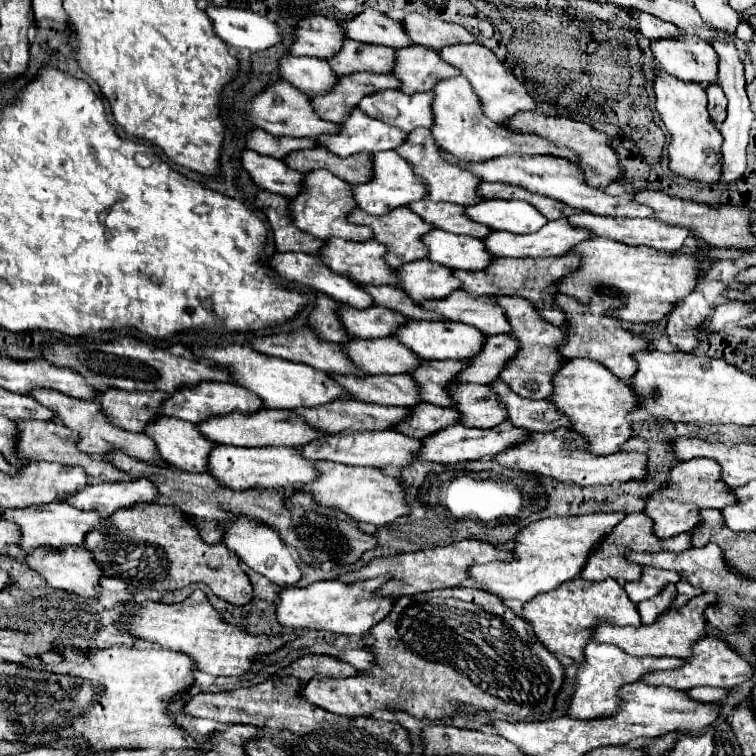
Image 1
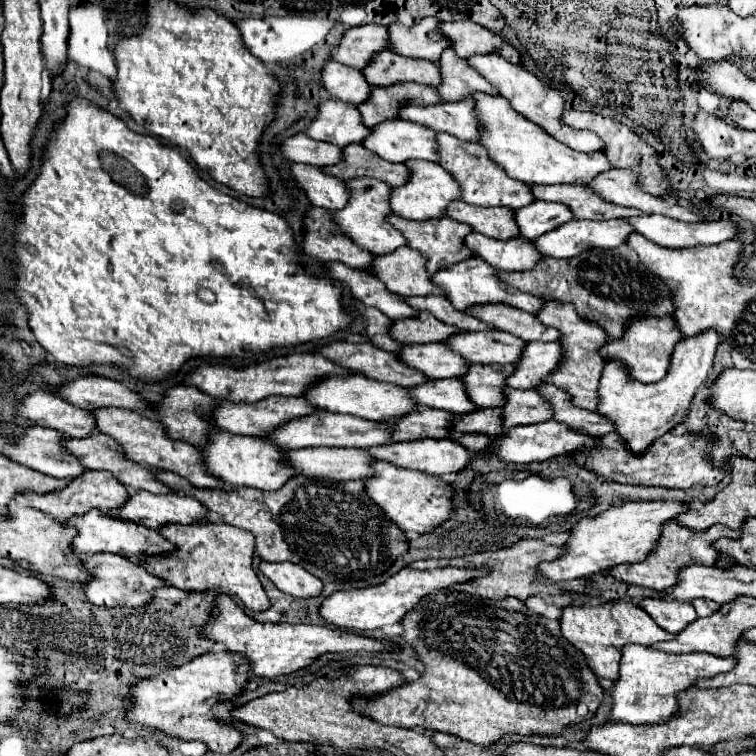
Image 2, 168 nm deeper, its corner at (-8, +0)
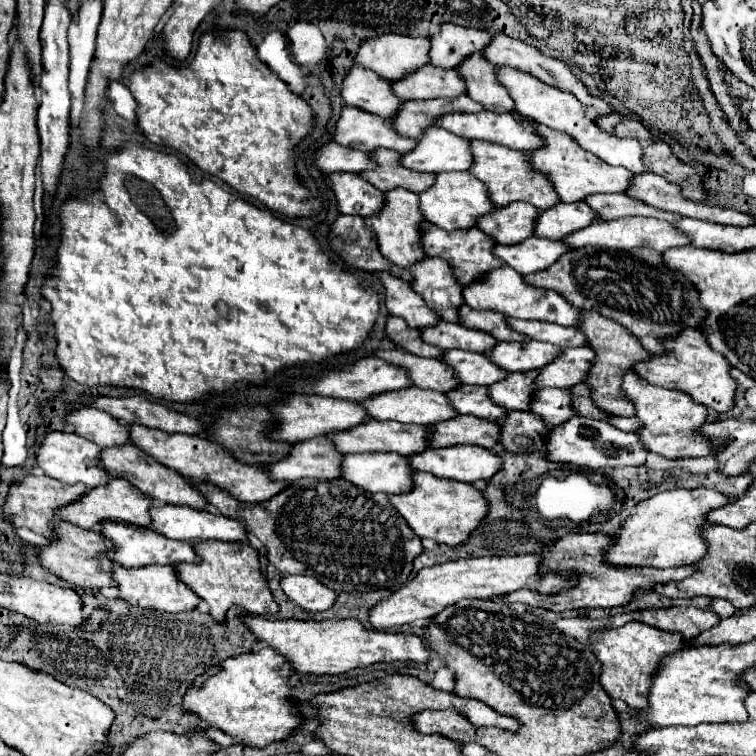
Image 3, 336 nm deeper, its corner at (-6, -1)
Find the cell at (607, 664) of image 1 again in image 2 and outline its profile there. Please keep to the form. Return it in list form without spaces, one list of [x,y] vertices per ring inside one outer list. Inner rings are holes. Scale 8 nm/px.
[[[627,645],[621,657],[619,681],[611,691],[613,695],[613,721],[631,723],[631,725],[657,725],[673,719],[679,709],[677,695],[695,687],[697,679],[715,677],[719,673],[727,673],[735,667],[735,657],[717,657],[709,653],[665,653],[653,647],[643,645]]]

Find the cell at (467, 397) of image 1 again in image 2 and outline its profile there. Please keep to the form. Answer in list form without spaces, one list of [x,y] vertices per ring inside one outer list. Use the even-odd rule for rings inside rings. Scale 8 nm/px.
[[[505,389],[507,403],[503,405],[503,427],[513,429],[519,425],[533,425],[553,419],[553,407],[541,397],[537,389]]]

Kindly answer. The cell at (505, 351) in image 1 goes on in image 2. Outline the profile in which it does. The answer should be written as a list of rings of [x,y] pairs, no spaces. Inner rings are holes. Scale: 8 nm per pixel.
[[[559,341],[527,343],[521,361],[517,363],[517,371],[511,377],[507,377],[507,385],[515,389],[539,387],[547,381],[547,377],[553,371],[557,371],[557,365],[561,365],[561,359],[563,359],[563,351]]]

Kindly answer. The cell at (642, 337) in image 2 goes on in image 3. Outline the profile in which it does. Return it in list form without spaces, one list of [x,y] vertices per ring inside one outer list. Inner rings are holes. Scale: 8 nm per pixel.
[[[685,328],[673,336],[661,340],[663,354],[653,354],[649,360],[637,362],[637,376],[653,386],[683,390],[693,400],[705,404],[715,412],[727,412],[735,404],[735,380],[729,374],[727,360],[713,352],[703,340],[703,334],[695,328]]]

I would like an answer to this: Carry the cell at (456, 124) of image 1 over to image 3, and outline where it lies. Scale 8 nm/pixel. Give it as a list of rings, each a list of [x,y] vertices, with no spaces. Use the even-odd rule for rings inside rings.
[[[517,110],[511,112],[513,118],[517,122],[525,122],[525,124],[535,124],[535,132],[539,134],[539,138],[543,140],[543,146],[541,148],[535,148],[535,150],[527,150],[525,156],[531,164],[531,168],[537,172],[537,174],[543,174],[555,188],[555,192],[559,194],[561,202],[579,202],[583,200],[583,196],[589,196],[589,194],[599,194],[599,192],[625,192],[627,186],[629,186],[629,180],[631,180],[631,172],[627,172],[625,168],[621,166],[609,166],[607,162],[599,160],[597,156],[593,156],[591,152],[585,152],[583,148],[579,148],[567,134],[563,132],[555,132],[539,122],[533,122],[531,118],[527,116],[521,116]]]

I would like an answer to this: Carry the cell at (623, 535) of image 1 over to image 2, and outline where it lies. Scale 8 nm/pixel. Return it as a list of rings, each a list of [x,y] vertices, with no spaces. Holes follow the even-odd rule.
[[[669,521],[663,527],[663,535],[659,539],[659,545],[655,547],[655,551],[643,561],[643,563],[635,563],[635,565],[617,565],[613,567],[609,573],[625,583],[633,583],[633,585],[641,585],[641,587],[651,587],[655,591],[667,591],[669,587],[677,585],[679,579],[679,571],[683,567],[689,565],[707,565],[707,567],[717,567],[719,561],[719,551],[713,547],[713,543],[721,537],[733,539],[733,537],[741,537],[741,531],[733,531],[725,525],[713,525],[705,531],[691,531],[687,527],[681,527],[677,521]]]

